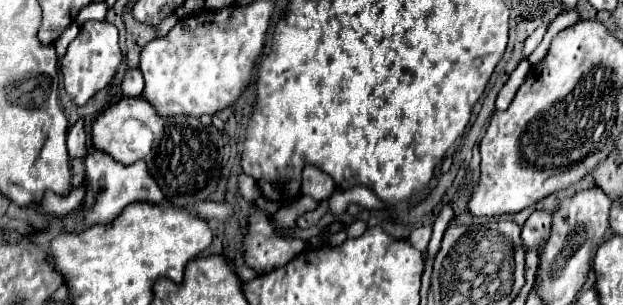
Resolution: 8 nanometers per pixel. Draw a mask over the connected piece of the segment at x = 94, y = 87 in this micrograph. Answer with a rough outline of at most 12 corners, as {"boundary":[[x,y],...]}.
{"boundary":[[88,21],[60,71],[84,105],[122,63],[116,27]]}

